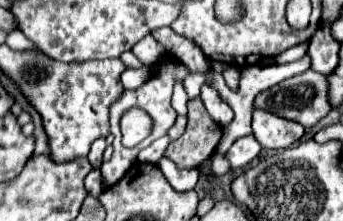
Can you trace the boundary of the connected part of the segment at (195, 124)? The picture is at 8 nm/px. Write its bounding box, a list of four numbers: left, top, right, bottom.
[165,98,221,168]

